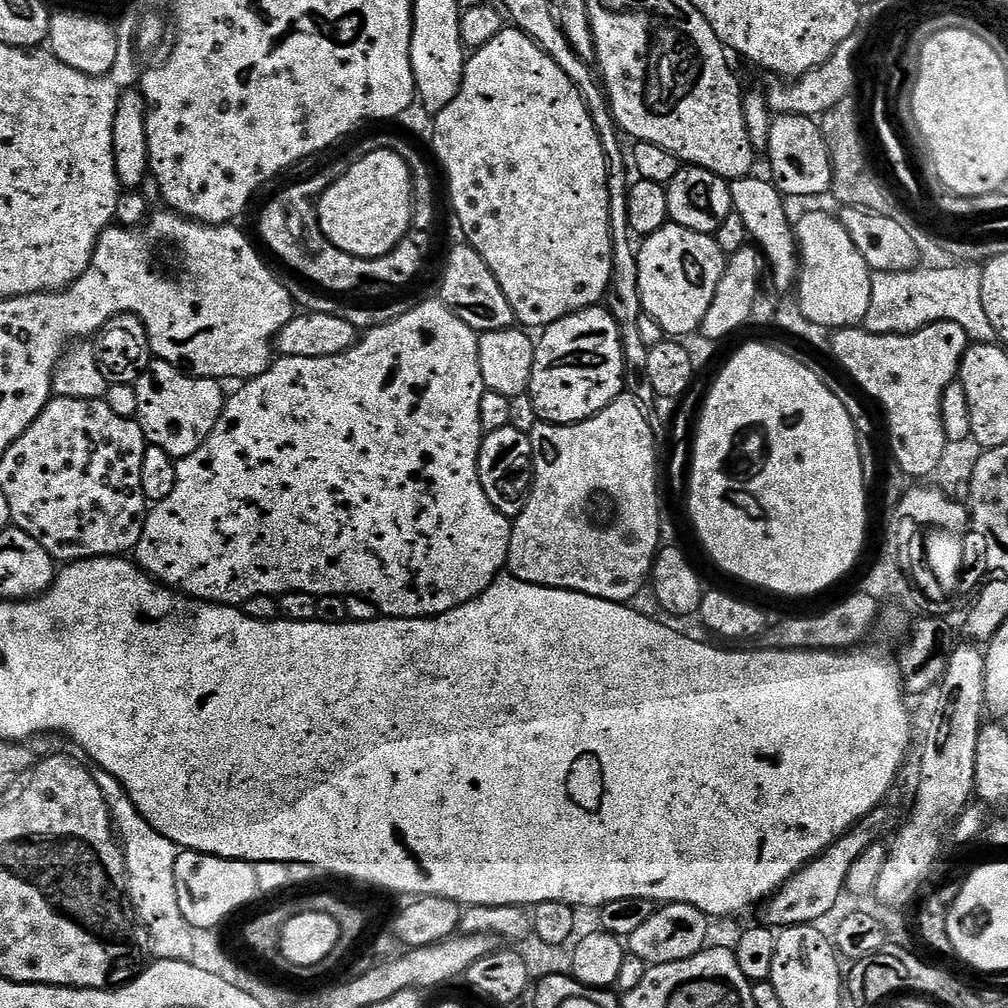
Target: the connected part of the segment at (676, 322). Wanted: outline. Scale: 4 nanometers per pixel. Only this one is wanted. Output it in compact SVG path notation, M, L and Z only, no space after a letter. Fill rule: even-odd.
M667 223L654 234L643 237L636 253L638 266L638 290L641 296L643 315L648 316L664 331L668 338L688 338L691 332L701 331L701 324L706 312L714 301L714 294L718 284L722 281L726 263L726 253L721 250L715 235L707 232L686 230L686 226Z

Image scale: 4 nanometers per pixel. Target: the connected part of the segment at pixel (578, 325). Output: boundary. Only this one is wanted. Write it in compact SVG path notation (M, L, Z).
M593 306L563 316L539 336L527 394L543 423L576 424L588 420L625 391L623 340L618 322L607 307Z

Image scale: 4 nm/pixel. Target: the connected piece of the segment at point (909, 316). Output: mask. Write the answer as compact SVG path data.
M920 266L911 272L873 272L870 282L870 310L863 327L874 334L909 336L940 320L958 322L969 341L991 344L997 339L986 309L982 306L982 271L976 266Z

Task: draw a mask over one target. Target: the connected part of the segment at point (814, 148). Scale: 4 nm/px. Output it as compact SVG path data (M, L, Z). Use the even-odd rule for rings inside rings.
M777 115L773 120L768 128L768 164L777 190L788 198L827 193L832 187L832 164L821 125L811 116Z

